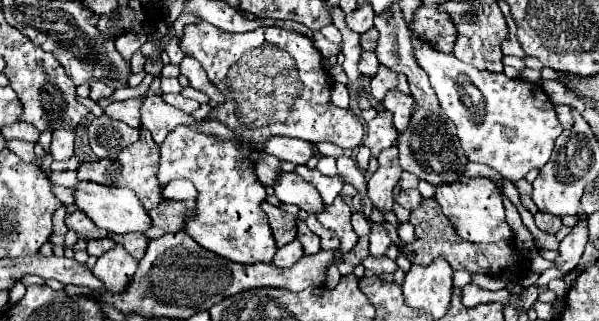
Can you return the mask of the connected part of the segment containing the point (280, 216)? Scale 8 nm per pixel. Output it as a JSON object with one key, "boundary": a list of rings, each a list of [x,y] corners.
{"boundary":[[[266,201],[262,203],[262,209],[268,215],[268,223],[272,227],[278,247],[284,247],[286,243],[296,239],[296,217],[294,215],[290,215],[290,213],[282,211],[280,207],[274,207]]]}

